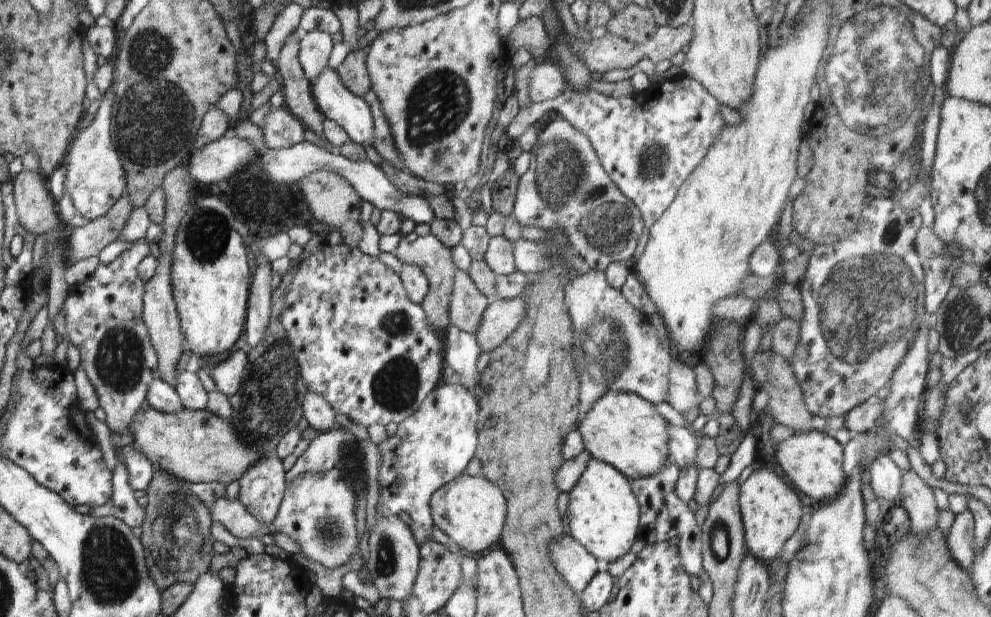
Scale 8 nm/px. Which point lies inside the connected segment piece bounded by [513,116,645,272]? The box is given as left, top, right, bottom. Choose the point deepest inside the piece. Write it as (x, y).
(566, 188)

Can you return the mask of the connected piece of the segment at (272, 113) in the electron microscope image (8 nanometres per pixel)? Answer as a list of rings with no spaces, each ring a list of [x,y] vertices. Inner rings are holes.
[[[283,106],[271,108],[261,128],[268,149],[285,149],[304,141],[303,124]]]

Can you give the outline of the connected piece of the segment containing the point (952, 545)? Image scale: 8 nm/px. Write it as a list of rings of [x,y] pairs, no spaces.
[[[965,509],[955,515],[954,522],[947,532],[946,543],[951,557],[966,572],[971,572],[975,549],[973,544],[975,520],[973,514]]]

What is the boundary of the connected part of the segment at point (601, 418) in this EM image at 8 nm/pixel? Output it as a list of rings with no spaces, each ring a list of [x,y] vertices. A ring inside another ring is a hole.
[[[608,388],[597,402],[590,407],[590,410],[579,419],[577,424],[578,432],[582,435],[584,450],[591,454],[591,458],[613,466],[629,479],[647,477],[658,472],[669,458],[667,452],[669,431],[667,426],[670,423],[656,412],[654,406],[654,403],[644,400],[637,394]]]

